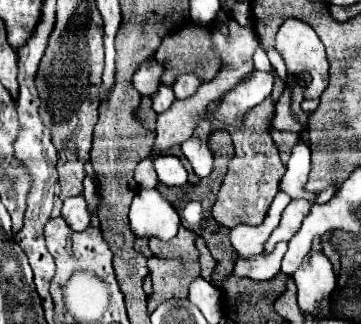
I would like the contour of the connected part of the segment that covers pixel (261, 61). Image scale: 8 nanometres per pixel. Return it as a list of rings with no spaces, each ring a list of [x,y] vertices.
[[[262,46],[256,49],[253,56],[254,68],[260,71],[270,72],[272,70],[272,65],[267,57],[266,52],[263,50]]]

